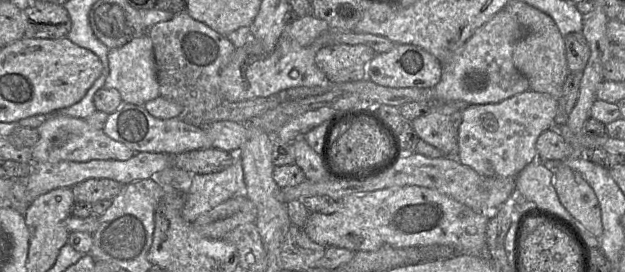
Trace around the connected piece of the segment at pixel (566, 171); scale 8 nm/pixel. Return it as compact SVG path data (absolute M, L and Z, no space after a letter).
M559 164L554 169L554 187L575 224L581 224L593 236L600 238L603 234L600 204L582 175L566 164Z

